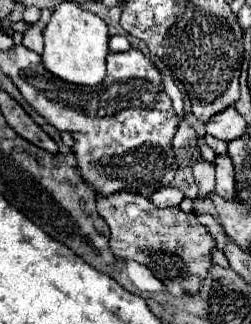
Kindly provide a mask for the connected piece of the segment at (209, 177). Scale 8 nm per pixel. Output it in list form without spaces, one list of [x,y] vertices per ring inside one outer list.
[[[199,160],[197,164],[193,164],[193,176],[199,186],[197,200],[205,200],[207,194],[211,194],[215,188],[215,168],[209,162]]]

